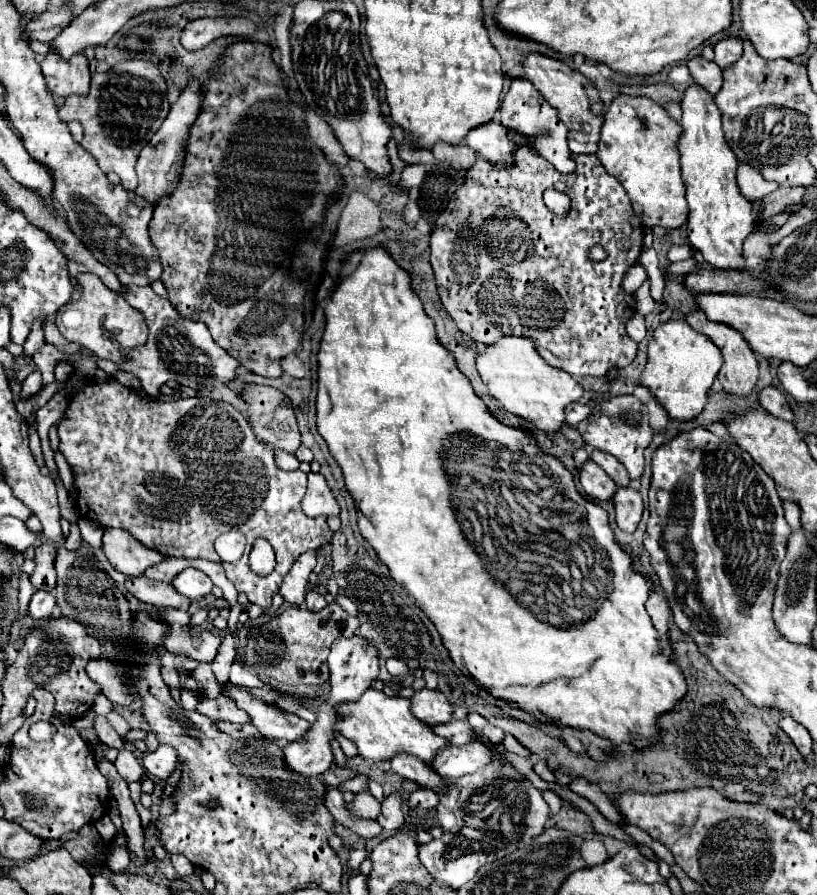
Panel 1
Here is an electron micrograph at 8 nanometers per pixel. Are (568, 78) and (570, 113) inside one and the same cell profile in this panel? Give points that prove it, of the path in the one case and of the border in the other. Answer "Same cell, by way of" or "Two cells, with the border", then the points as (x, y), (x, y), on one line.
Same cell, by way of (567, 96)

